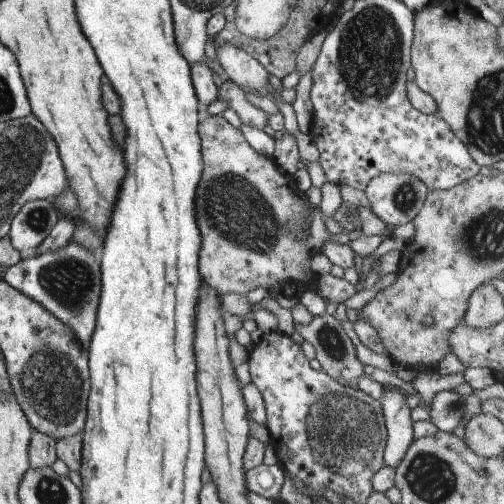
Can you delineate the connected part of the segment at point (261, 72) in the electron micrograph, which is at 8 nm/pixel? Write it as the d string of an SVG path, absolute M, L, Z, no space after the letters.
M221 45L215 47L215 51L226 78L242 90L264 93L269 72L258 59L251 58L250 54L233 45Z

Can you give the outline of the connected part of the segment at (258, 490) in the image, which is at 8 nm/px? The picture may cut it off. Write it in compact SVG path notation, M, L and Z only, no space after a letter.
M257 465L245 473L249 492L262 496L271 502L280 501L279 488L285 482L285 472L277 465Z

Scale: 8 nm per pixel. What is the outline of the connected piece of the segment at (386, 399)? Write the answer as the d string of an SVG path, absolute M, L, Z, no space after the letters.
M395 387L382 390L380 405L386 428L386 445L382 459L385 465L395 468L415 439L412 435L410 409L405 405L405 398Z

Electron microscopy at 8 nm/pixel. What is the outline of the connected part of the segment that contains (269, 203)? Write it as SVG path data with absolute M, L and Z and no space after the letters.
M212 115L203 122L198 122L197 132L200 138L200 153L203 158L203 172L201 172L201 182L197 184L195 190L195 220L199 226L199 234L201 234L201 248L199 248L199 274L203 274L205 282L213 287L217 294L224 293L241 293L246 294L253 288L265 288L267 292L273 295L276 291L284 288L285 285L290 287L295 286L295 282L303 282L309 284L309 279L313 277L313 272L310 267L312 256L309 254L309 248L305 246L305 240L309 235L307 229L304 229L304 222L310 220L310 208L308 201L304 198L295 187L295 181L291 174L283 173L278 169L271 156L265 156L256 153L247 141L243 138L239 129L234 128L227 123L221 115Z

